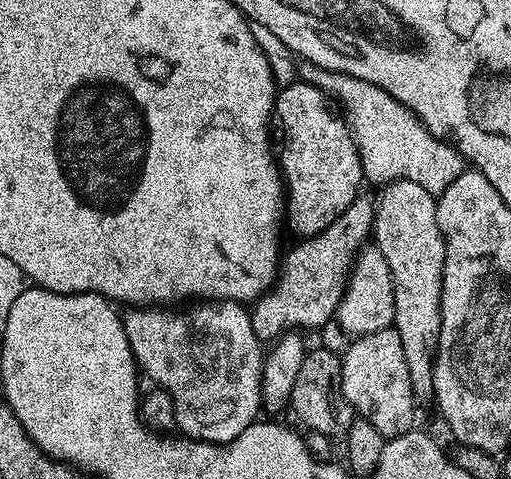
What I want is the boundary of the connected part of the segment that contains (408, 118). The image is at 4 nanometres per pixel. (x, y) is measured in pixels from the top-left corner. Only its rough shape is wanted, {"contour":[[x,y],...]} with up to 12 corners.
{"contour":[[303,59],[296,77],[332,94],[368,183],[443,194],[464,170],[450,141],[360,78]]}

